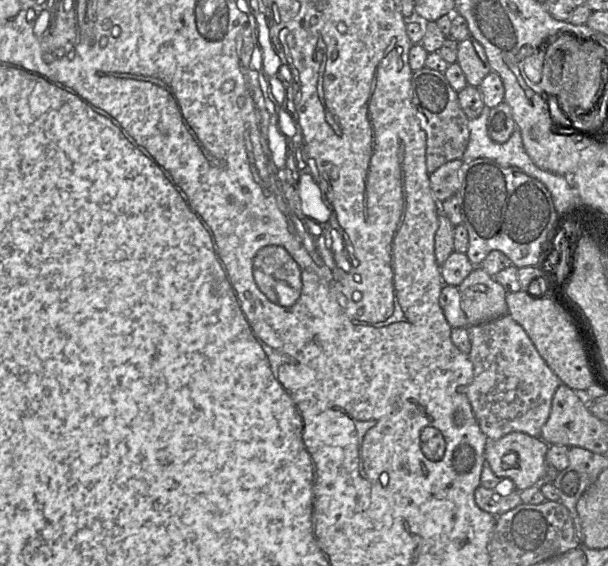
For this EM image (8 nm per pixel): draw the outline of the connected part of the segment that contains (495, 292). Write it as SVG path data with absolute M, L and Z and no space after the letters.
M474 266L472 272L458 286L461 309L468 325L479 325L508 314L505 300L507 292L481 266Z

